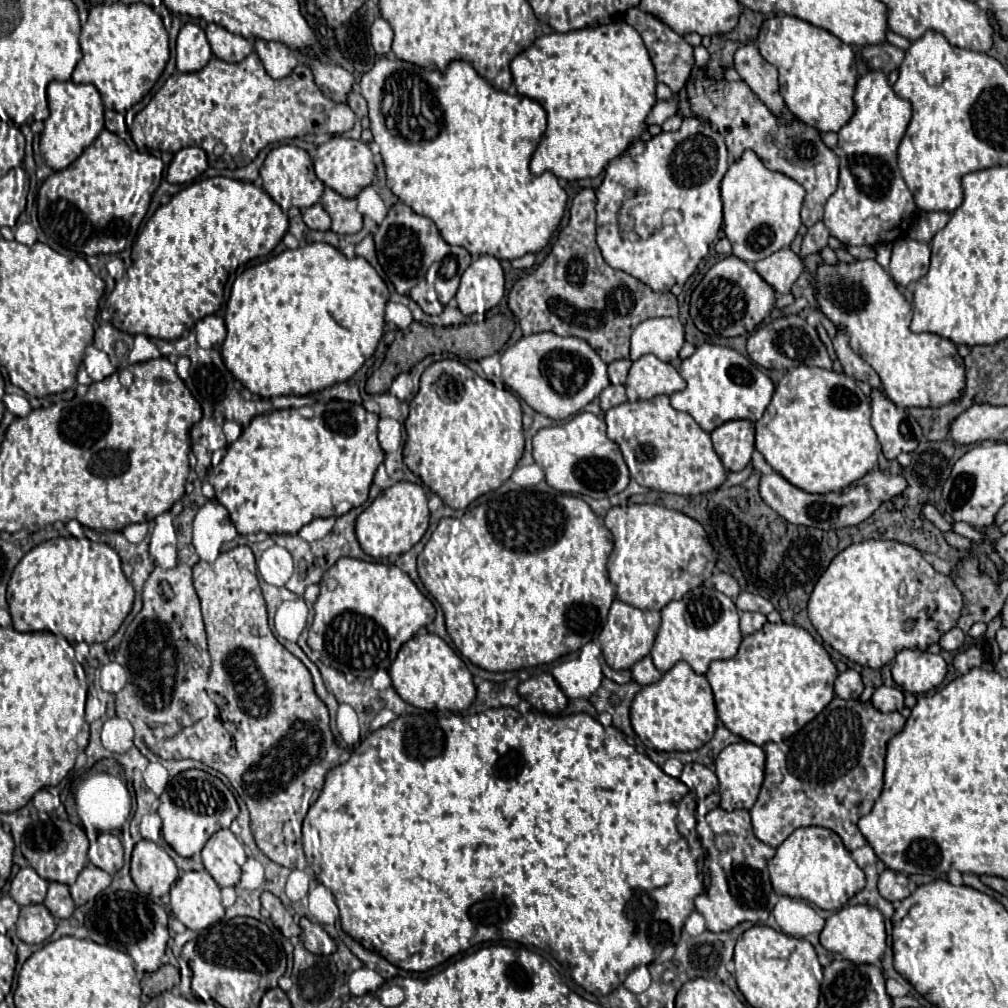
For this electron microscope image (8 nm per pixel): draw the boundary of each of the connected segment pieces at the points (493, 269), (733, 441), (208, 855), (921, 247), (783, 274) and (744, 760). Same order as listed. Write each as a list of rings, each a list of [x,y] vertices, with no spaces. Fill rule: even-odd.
[[[480,256],[462,274],[460,288],[456,292],[458,308],[462,314],[485,318],[486,311],[504,296],[504,270],[494,256]]]
[[[732,420],[712,432],[714,450],[730,472],[740,472],[754,452],[754,424],[750,420]]]
[[[218,830],[206,842],[202,862],[218,886],[236,886],[240,882],[240,868],[246,862],[244,844],[230,830]]]
[[[902,238],[894,242],[888,274],[900,286],[908,286],[926,276],[930,268],[930,246],[920,240]]]
[[[782,248],[772,256],[754,264],[756,272],[780,294],[790,292],[790,286],[798,280],[802,272],[802,260],[790,248]]]
[[[740,740],[736,744],[730,744],[726,746],[718,758],[716,758],[716,776],[718,776],[718,782],[720,782],[720,808],[732,812],[732,810],[738,810],[738,808],[744,808],[744,810],[750,810],[752,804],[756,802],[758,798],[758,792],[760,792],[760,786],[762,786],[762,780],[764,780],[764,750],[752,742],[746,742],[746,740]]]

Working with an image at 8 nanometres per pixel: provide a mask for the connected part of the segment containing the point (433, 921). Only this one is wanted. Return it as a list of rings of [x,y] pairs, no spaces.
[[[492,708],[492,710],[484,710],[480,714],[474,716],[460,716],[460,714],[450,714],[450,712],[422,712],[422,714],[408,714],[408,716],[398,716],[396,720],[392,720],[388,726],[372,732],[368,738],[362,740],[362,744],[358,746],[358,750],[352,750],[352,756],[348,762],[332,768],[326,774],[326,784],[318,796],[318,800],[310,806],[306,818],[304,818],[304,826],[302,826],[302,844],[304,844],[304,852],[306,852],[306,860],[312,866],[316,878],[332,890],[336,904],[340,908],[340,922],[342,930],[346,934],[350,934],[356,942],[360,942],[366,950],[376,952],[380,956],[384,956],[390,964],[402,968],[402,970],[410,970],[410,972],[424,972],[444,964],[446,960],[450,960],[452,956],[456,956],[458,952],[464,952],[476,944],[482,942],[500,942],[500,940],[514,940],[526,946],[536,946],[540,950],[544,950],[546,954],[558,958],[558,962],[562,964],[562,968],[574,978],[576,984],[580,984],[586,992],[594,992],[594,996],[606,996],[612,990],[616,990],[628,976],[630,970],[638,968],[638,966],[648,966],[650,962],[654,962],[660,952],[666,946],[672,946],[680,940],[680,932],[682,926],[686,922],[686,918],[690,916],[690,912],[694,912],[694,898],[704,890],[702,884],[702,868],[704,868],[704,848],[700,842],[700,836],[696,832],[696,804],[697,798],[690,788],[686,788],[686,784],[682,784],[678,778],[672,778],[668,774],[664,774],[664,770],[654,764],[646,754],[636,752],[634,746],[630,746],[622,732],[618,732],[614,726],[604,728],[600,722],[596,722],[592,716],[588,716],[586,712],[578,712],[578,714],[570,714],[570,716],[550,716],[546,712],[526,712],[520,714],[516,708]]]

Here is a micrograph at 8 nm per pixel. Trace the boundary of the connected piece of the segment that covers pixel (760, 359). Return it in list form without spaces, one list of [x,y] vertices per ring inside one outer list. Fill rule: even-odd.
[[[784,316],[778,318],[762,328],[758,328],[750,338],[748,338],[748,356],[752,358],[754,364],[766,370],[790,370],[796,366],[818,366],[832,370],[832,360],[828,356],[826,346],[818,338],[816,328],[812,328],[804,318],[800,316]]]

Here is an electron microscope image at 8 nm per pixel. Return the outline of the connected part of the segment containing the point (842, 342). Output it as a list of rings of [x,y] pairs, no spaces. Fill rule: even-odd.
[[[836,328],[836,336],[834,336],[834,350],[836,356],[844,368],[846,376],[854,376],[858,380],[868,382],[872,388],[882,388],[878,374],[874,372],[874,368],[870,368],[870,364],[866,364],[852,348],[850,348],[850,338],[846,336],[844,328]]]

